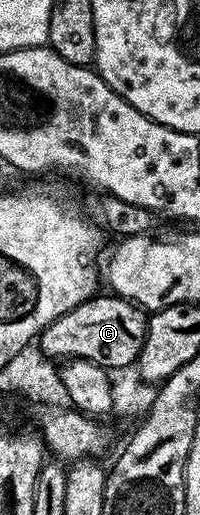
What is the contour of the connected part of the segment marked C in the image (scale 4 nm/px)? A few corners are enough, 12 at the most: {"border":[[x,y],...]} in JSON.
{"border":[[98,293],[39,336],[54,361],[132,368],[148,324]]}

